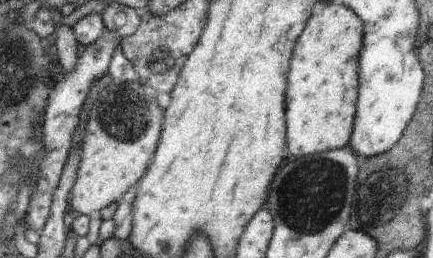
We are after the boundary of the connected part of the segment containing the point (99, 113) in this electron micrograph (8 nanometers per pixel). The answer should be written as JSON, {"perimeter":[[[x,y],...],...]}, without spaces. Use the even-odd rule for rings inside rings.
{"perimeter":[[[113,79],[112,84],[100,92],[93,102],[84,128],[82,157],[77,171],[77,180],[70,192],[69,209],[89,216],[91,212],[99,212],[101,208],[109,206],[112,202],[118,203],[126,192],[136,186],[146,173],[159,144],[163,112],[156,96],[149,92],[149,88],[141,82],[123,82]]]}

